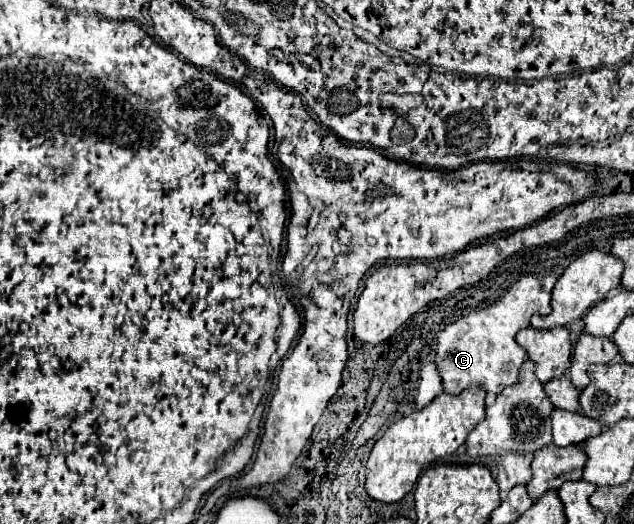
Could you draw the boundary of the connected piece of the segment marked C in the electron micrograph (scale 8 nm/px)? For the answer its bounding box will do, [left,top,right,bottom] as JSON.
[436,274,552,394]

